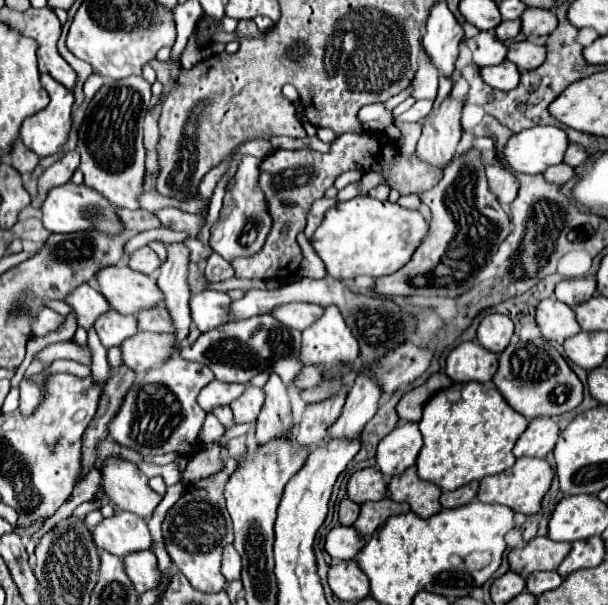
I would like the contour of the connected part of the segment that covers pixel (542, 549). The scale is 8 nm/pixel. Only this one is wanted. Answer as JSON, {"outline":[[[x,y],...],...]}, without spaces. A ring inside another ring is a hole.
{"outline":[[[534,537],[522,549],[512,549],[508,553],[510,569],[522,577],[534,571],[554,571],[564,561],[570,551],[570,543],[556,543],[548,537]]]}

